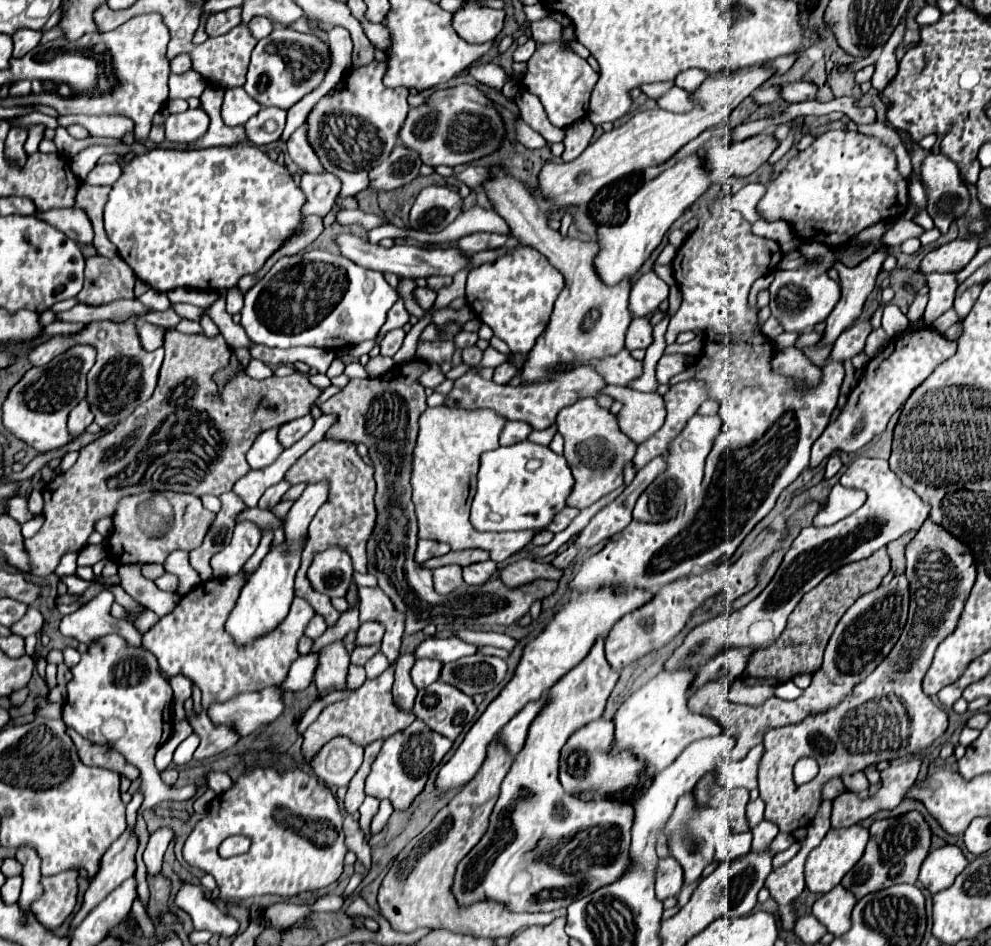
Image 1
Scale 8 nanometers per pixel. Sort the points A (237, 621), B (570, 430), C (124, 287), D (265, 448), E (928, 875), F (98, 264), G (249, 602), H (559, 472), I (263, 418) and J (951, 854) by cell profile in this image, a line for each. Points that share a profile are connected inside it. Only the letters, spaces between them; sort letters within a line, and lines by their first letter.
A G
B
C F
D
E J
H
I

